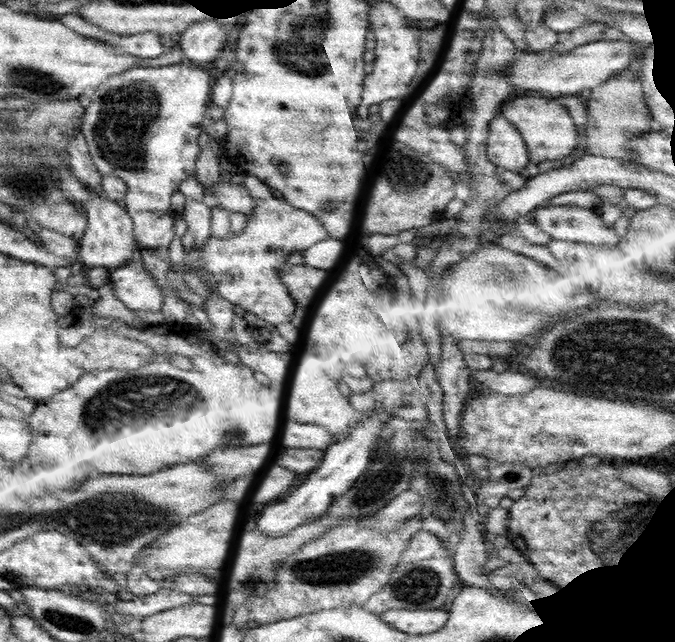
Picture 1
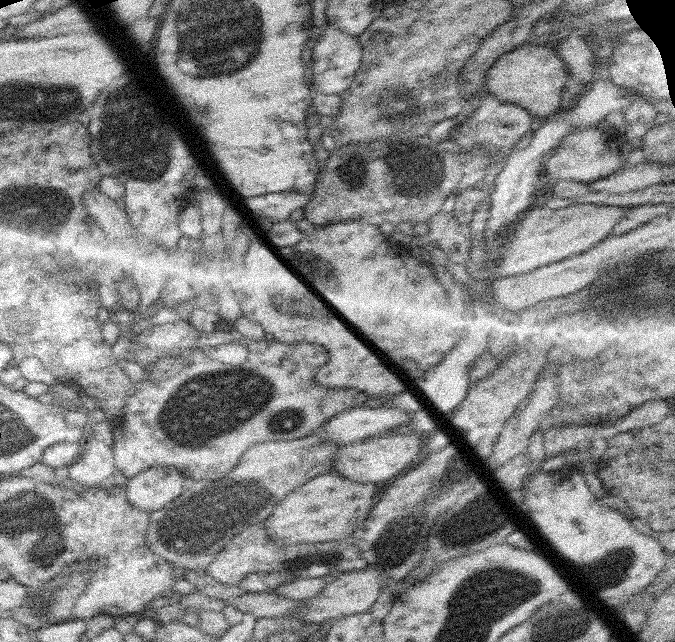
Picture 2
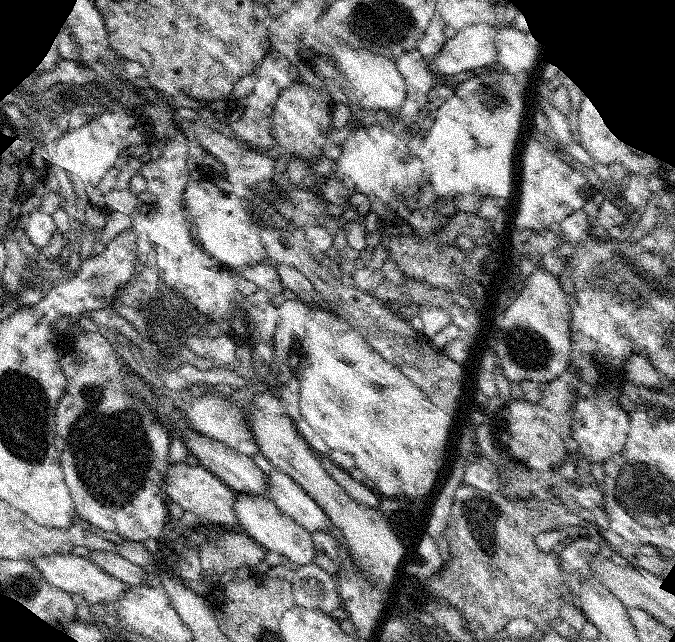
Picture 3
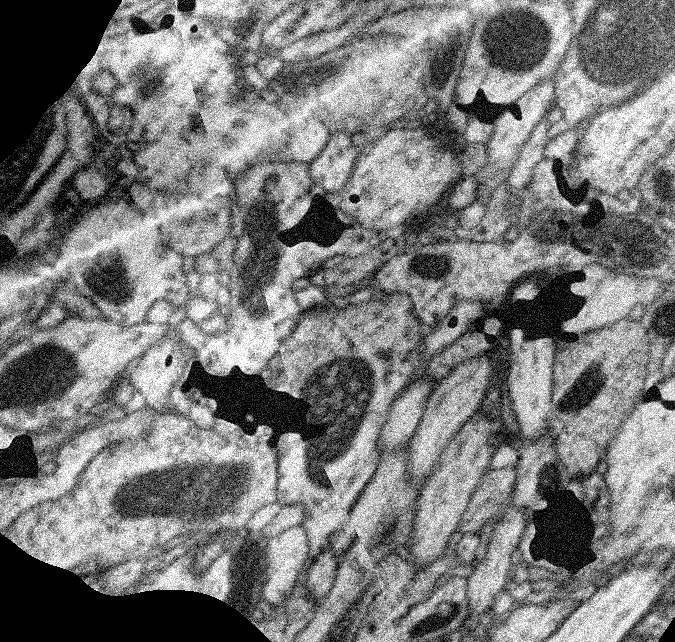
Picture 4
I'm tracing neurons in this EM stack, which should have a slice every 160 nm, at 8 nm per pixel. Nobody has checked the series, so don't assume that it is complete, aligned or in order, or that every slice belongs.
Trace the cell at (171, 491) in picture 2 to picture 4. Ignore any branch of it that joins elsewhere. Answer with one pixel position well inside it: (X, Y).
(322, 573)

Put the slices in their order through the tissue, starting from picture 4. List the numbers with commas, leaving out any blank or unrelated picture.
4, 1, 2, 3

